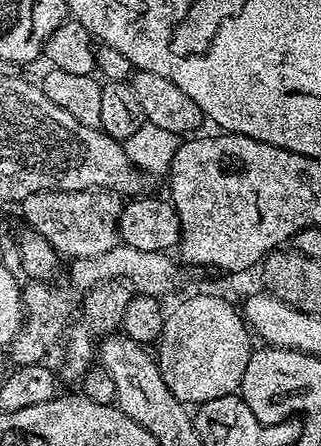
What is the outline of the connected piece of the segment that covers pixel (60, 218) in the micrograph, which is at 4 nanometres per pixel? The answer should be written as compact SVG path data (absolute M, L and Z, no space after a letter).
M41 191L20 201L26 225L52 245L67 260L100 257L108 249L119 246L118 222L122 220L123 196L113 191Z

